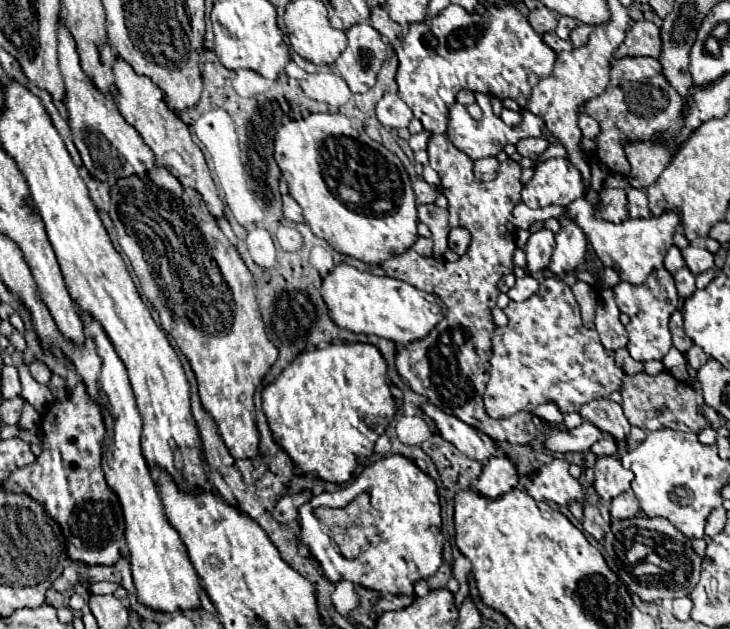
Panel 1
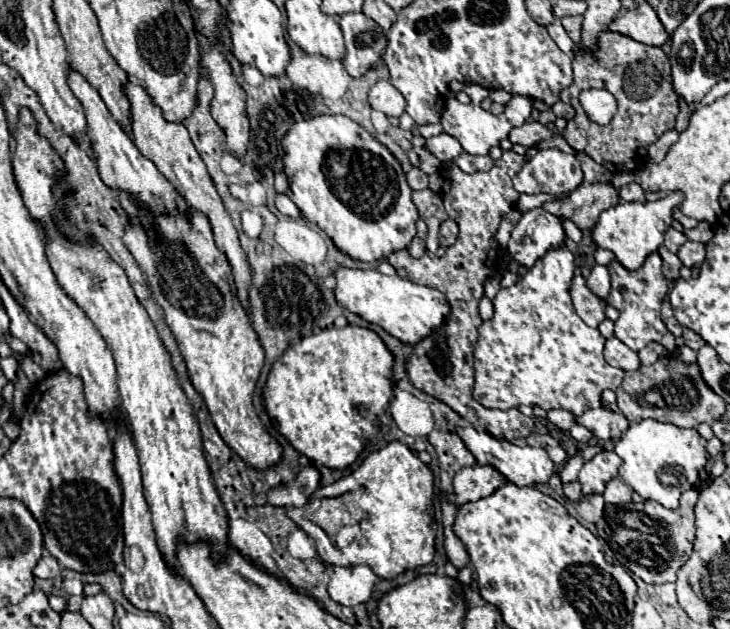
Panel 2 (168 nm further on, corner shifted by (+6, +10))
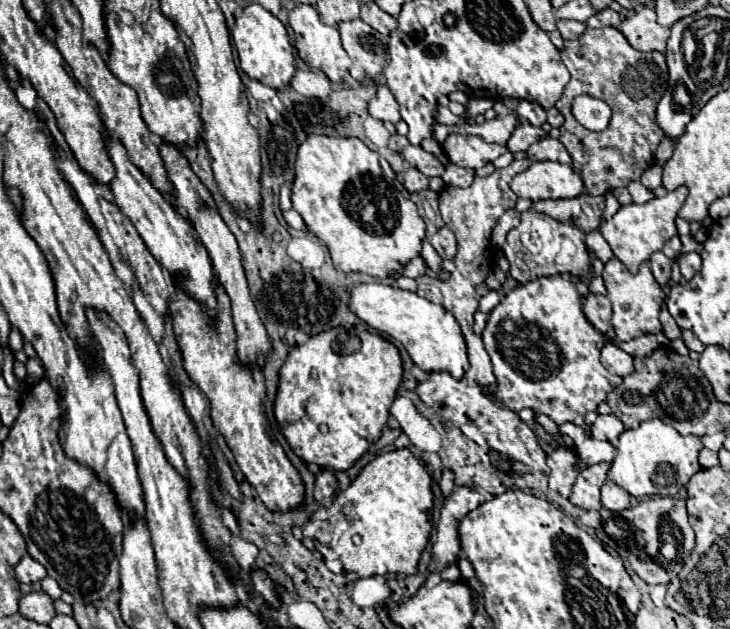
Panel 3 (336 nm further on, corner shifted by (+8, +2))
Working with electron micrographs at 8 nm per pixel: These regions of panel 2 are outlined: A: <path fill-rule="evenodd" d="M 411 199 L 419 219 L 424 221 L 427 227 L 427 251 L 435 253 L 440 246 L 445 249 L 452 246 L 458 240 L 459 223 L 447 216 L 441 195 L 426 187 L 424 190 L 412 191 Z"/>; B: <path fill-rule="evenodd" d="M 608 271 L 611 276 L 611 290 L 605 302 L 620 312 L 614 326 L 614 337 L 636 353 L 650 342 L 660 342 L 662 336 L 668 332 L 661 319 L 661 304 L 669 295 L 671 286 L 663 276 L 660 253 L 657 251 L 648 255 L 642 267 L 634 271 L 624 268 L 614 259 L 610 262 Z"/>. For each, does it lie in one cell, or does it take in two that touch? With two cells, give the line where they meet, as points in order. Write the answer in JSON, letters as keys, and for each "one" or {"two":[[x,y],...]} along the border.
{"A":{"two":[[448,218],[438,228],[438,239],[441,245]]},"B":"one"}

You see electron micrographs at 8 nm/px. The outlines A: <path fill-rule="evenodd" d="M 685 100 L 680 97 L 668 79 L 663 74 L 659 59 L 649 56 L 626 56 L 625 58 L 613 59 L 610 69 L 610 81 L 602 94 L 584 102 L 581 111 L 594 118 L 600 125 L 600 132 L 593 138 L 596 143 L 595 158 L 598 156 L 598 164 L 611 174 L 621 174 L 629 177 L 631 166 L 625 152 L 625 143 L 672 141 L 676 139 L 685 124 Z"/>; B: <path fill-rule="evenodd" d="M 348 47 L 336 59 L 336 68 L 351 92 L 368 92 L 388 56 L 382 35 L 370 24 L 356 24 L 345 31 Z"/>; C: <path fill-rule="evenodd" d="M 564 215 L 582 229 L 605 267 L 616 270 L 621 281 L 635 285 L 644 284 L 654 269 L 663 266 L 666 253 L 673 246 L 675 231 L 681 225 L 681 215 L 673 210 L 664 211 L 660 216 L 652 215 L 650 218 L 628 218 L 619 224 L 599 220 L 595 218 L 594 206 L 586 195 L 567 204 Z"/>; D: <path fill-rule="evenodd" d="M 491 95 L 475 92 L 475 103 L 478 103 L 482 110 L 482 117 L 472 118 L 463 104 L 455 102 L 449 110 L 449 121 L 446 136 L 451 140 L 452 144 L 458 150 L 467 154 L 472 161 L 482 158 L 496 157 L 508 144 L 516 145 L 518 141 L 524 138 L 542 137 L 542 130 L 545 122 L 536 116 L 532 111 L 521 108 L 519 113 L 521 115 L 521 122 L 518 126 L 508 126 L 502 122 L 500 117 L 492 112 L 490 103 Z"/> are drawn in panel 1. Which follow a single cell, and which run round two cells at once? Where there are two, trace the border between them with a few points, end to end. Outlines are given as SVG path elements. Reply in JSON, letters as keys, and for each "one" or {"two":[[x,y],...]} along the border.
{"A":"one","B":"one","C":"one","D":"one"}

